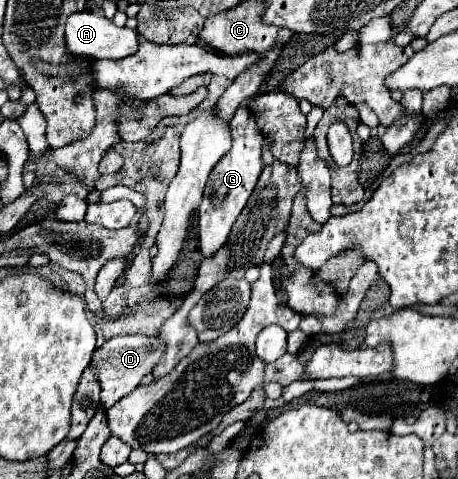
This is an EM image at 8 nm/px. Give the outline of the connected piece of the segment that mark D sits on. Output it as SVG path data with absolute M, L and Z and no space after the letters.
M140 334L132 336L116 336L112 340L106 340L92 358L92 368L98 372L98 382L102 386L100 392L100 402L104 408L114 406L118 400L128 396L146 374L152 374L156 364L162 360L162 354L166 350L166 344L158 338L148 338Z

